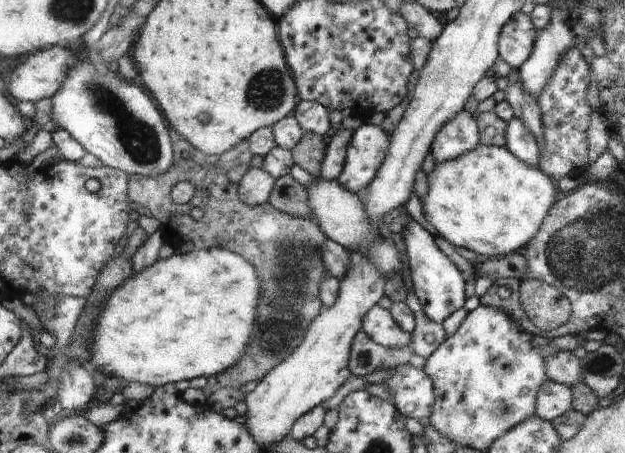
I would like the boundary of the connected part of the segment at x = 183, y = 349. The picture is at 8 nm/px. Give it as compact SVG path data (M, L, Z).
M200 249L187 253L174 253L166 259L156 259L149 267L143 268L141 271L133 273L128 279L124 280L109 299L105 302L98 322L94 325L93 345L91 346L91 358L89 367L96 372L103 373L106 376L116 376L122 378L126 382L140 382L140 384L150 384L150 386L161 387L166 383L176 384L180 380L192 380L204 376L210 378L220 374L227 368L238 366L238 362L248 348L248 340L252 339L252 324L254 324L254 306L258 302L258 296L267 298L267 287L262 286L256 269L238 253L233 253L228 249Z

